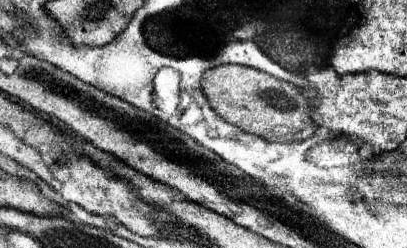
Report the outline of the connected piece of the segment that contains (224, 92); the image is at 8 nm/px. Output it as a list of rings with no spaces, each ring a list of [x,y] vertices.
[[[229,64],[229,66],[219,66],[217,70],[209,70],[203,78],[203,92],[207,94],[211,106],[215,108],[217,114],[221,114],[223,120],[239,126],[245,132],[263,136],[267,140],[273,142],[287,142],[287,140],[305,140],[309,136],[313,136],[315,132],[315,122],[309,118],[309,98],[303,96],[301,88],[283,80],[277,80],[265,72],[247,68],[247,66],[237,66],[237,64]]]

